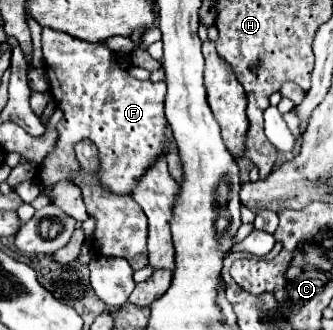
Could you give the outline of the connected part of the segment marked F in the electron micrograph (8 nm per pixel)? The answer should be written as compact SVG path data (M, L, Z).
M42 29L42 53L44 53L44 67L50 81L50 93L54 101L62 107L64 119L58 123L58 145L54 151L46 155L46 159L40 165L38 179L44 187L52 187L60 179L70 179L70 173L78 169L76 157L74 157L74 145L82 139L90 139L98 151L100 151L100 181L106 189L114 193L128 193L136 187L138 179L152 167L152 163L158 157L164 157L168 151L166 141L166 117L164 117L164 95L166 95L166 83L152 83L152 81L140 81L128 73L128 69L120 67L116 61L116 53L110 51L104 43L86 43L80 39L74 39L66 33Z

